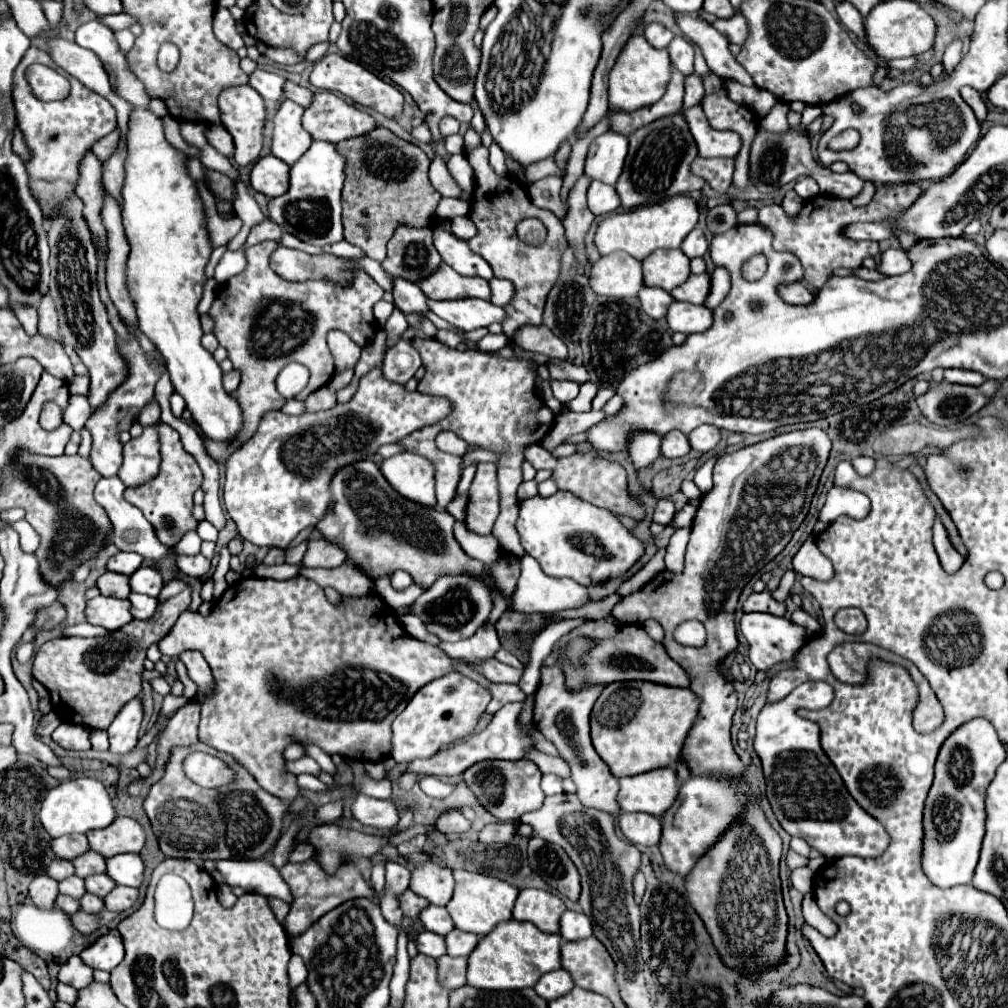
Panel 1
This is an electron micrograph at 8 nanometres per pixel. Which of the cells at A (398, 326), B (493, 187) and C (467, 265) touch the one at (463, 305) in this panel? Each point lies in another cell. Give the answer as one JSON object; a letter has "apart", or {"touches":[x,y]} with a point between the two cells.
{"A":"apart","B":{"touches":[505,314]},"C":"apart"}

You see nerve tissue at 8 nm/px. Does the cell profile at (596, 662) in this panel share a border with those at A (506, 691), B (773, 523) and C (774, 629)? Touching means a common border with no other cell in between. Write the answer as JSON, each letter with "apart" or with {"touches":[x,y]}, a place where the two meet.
{"A":"apart","B":{"touches":[677,663]},"C":"apart"}

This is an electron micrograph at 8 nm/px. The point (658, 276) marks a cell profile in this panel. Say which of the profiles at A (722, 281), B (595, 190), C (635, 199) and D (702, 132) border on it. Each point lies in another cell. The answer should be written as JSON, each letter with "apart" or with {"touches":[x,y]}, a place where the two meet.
{"A":"apart","B":"apart","C":"apart","D":"apart"}

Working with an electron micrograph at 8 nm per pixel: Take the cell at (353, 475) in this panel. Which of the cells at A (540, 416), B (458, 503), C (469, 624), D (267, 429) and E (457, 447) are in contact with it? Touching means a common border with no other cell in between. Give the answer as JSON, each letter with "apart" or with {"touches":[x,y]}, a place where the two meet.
{"A":{"touches":[512,554]},"B":{"touches":[450,514]},"C":{"touches":[454,575]},"D":{"touches":[331,480]},"E":"apart"}

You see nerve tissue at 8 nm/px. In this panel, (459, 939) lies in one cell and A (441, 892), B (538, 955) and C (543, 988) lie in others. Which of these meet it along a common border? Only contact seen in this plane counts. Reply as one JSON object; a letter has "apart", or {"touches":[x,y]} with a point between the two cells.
{"A":"apart","B":{"touches":[473,948]},"C":"apart"}

